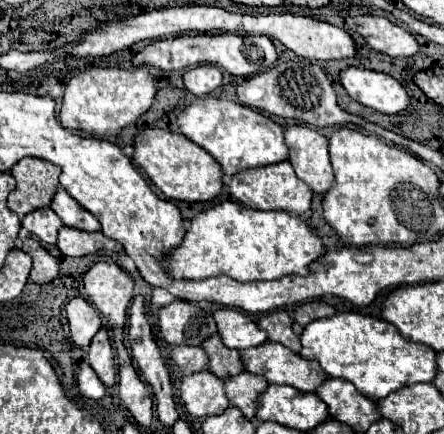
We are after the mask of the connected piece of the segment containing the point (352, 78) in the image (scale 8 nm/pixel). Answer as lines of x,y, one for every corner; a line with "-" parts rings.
349,66
341,72
341,84
349,96
383,114
399,114
409,108
409,96
405,88
389,74

